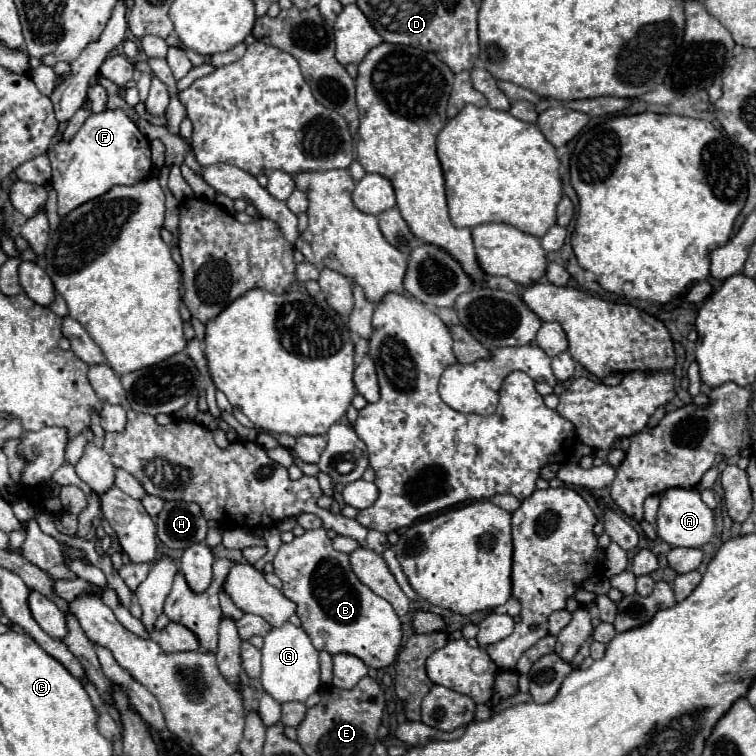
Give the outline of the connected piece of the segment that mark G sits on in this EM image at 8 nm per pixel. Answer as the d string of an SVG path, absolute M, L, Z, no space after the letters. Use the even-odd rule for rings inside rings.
M286 621L282 627L272 627L264 637L262 647L262 687L278 703L286 701L306 701L320 687L320 659L310 637L302 627Z

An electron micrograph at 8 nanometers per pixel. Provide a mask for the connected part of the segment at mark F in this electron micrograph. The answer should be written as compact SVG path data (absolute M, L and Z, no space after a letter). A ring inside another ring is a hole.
M120 109L92 113L70 141L58 141L48 149L52 187L58 193L58 215L68 215L82 203L96 199L114 185L136 185L152 171L150 143L134 121Z

